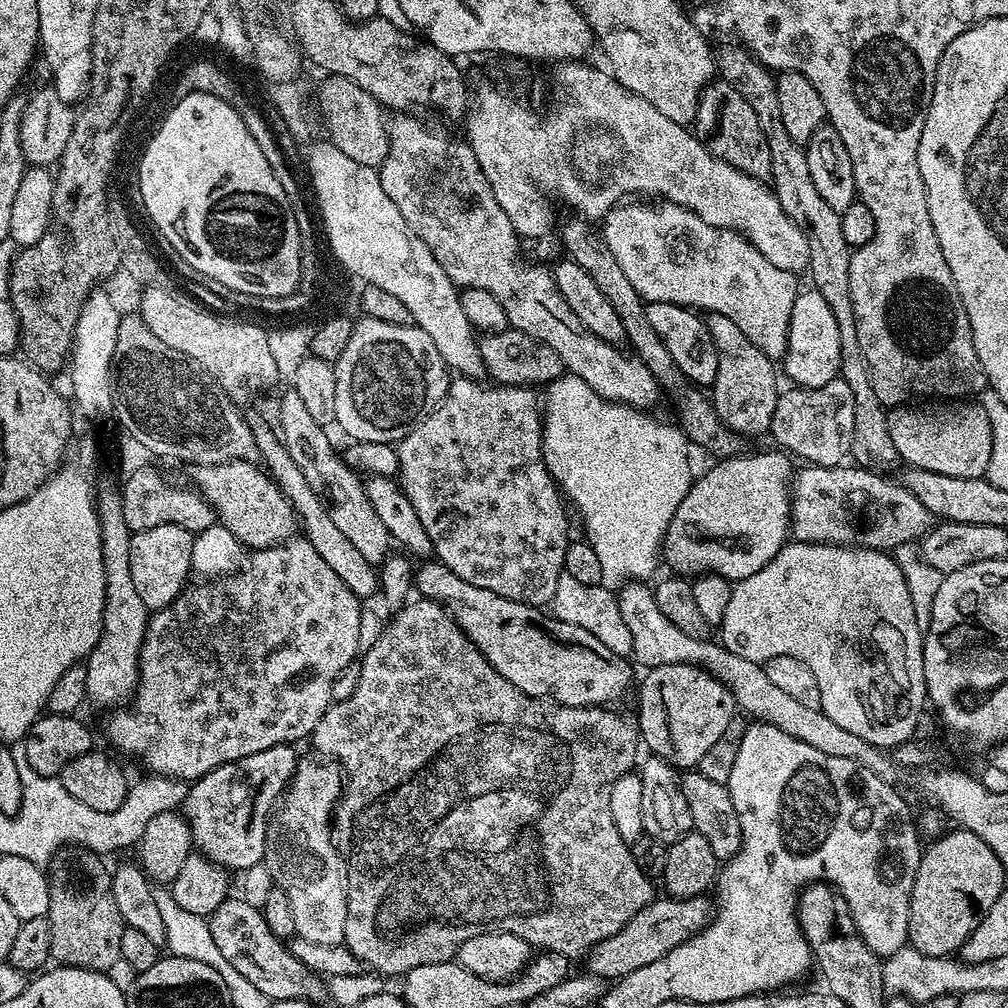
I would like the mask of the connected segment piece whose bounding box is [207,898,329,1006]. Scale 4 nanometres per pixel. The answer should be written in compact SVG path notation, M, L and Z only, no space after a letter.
M229 898L207 917L210 933L214 936L215 945L230 962L255 986L266 998L278 1000L307 1000L313 1006L319 1006L329 999L325 977L311 972L305 964L294 958L291 947L280 940L266 926L266 918L261 909L250 906L243 898Z

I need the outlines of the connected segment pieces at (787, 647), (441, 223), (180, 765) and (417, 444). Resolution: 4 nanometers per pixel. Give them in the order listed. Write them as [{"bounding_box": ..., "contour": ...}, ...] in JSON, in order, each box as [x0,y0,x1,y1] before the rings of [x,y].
[{"bounding_box":[718,542,928,750],"contour":[[[789,542],[784,545],[783,552],[774,554],[774,558],[758,574],[737,583],[730,594],[730,603],[726,605],[726,614],[722,614],[722,622],[718,626],[719,643],[730,650],[730,654],[751,657],[752,648],[772,648],[768,650],[782,650],[783,655],[799,656],[806,662],[818,678],[818,690],[822,690],[822,711],[834,718],[842,730],[850,730],[850,734],[858,734],[858,738],[866,738],[876,748],[885,750],[903,746],[914,734],[914,723],[919,721],[920,703],[925,703],[928,691],[926,678],[922,671],[922,629],[913,623],[910,594],[905,591],[902,570],[884,550],[849,550],[842,544],[802,544]]]},{"bounding_box":[379,114,662,410],"contour":[[[396,114],[388,120],[388,153],[379,166],[382,189],[398,210],[405,222],[430,248],[438,265],[460,290],[477,288],[494,294],[506,310],[509,325],[520,332],[530,334],[538,342],[550,346],[562,358],[565,369],[571,375],[582,378],[594,394],[612,401],[613,404],[629,404],[632,408],[652,410],[652,407],[662,399],[660,384],[655,380],[644,362],[635,354],[623,352],[623,347],[598,338],[574,315],[574,310],[566,306],[566,298],[558,294],[558,286],[552,277],[552,269],[539,263],[527,264],[520,253],[521,237],[516,235],[510,218],[506,218],[506,210],[498,206],[498,198],[494,198],[494,190],[490,190],[490,182],[486,182],[486,174],[482,174],[482,166],[468,145],[467,139],[455,140],[428,124],[423,124],[416,114]]]},{"bounding_box":[104,538,361,782],"contour":[[[293,538],[283,544],[275,544],[273,548],[257,548],[249,556],[252,557],[249,560],[247,557],[246,563],[239,570],[200,582],[204,584],[193,583],[185,587],[180,597],[170,606],[149,615],[146,638],[140,651],[140,680],[136,684],[136,691],[127,706],[117,707],[109,715],[113,716],[104,728],[109,742],[118,751],[125,752],[128,756],[137,756],[149,768],[149,773],[195,782],[218,766],[229,764],[238,758],[246,758],[250,754],[258,754],[258,750],[270,750],[270,746],[279,744],[295,745],[296,740],[307,741],[328,707],[334,702],[334,682],[347,673],[344,671],[351,666],[352,659],[354,664],[361,651],[361,597],[355,596],[346,586],[346,582],[342,582],[342,578],[338,578],[338,574],[334,574],[334,570],[330,570],[326,562],[322,562],[318,550],[314,550],[314,546],[310,546],[306,538]]]},{"bounding_box":[395,375,570,606],"contour":[[[457,375],[449,379],[448,393],[445,394],[444,401],[425,420],[418,422],[418,426],[395,445],[395,450],[400,463],[400,489],[406,494],[406,498],[410,498],[410,506],[418,510],[418,518],[422,518],[426,534],[432,536],[432,550],[437,561],[446,562],[448,568],[454,570],[454,574],[458,574],[458,578],[466,578],[466,582],[482,586],[486,590],[494,590],[494,594],[502,594],[514,602],[537,606],[551,605],[554,590],[558,590],[558,578],[564,575],[564,559],[570,535],[568,536],[568,516],[564,513],[565,501],[560,489],[556,487],[556,481],[544,465],[542,396],[535,387],[493,386],[488,382],[469,380],[465,376]]]}]

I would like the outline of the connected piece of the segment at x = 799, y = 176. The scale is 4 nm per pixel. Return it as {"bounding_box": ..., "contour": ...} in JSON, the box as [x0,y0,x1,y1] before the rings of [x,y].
{"bounding_box":[715,48,898,470],"contour":[[[724,48],[715,53],[716,72],[719,79],[726,81],[754,109],[758,122],[762,122],[762,130],[766,134],[766,142],[770,145],[770,187],[775,192],[778,202],[782,202],[782,210],[790,214],[790,218],[806,234],[806,242],[810,246],[808,255],[807,275],[812,275],[811,287],[830,306],[834,313],[834,322],[838,322],[838,339],[842,341],[842,358],[840,359],[839,379],[850,386],[854,394],[854,438],[852,439],[851,459],[859,467],[873,470],[888,470],[898,457],[894,450],[894,442],[890,439],[888,425],[889,409],[878,402],[878,394],[874,394],[874,386],[870,382],[868,367],[862,354],[862,346],[858,343],[858,330],[854,318],[854,302],[850,302],[850,258],[853,249],[848,247],[842,235],[840,213],[830,210],[829,204],[818,194],[814,187],[814,178],[810,178],[810,166],[806,163],[804,148],[786,134],[786,126],[782,126],[782,113],[778,107],[778,90],[776,76],[765,68],[747,48]]]}

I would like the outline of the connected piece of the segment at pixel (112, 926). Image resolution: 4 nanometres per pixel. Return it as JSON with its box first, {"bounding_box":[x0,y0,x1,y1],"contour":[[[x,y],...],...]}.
{"bounding_box":[48,850,126,974],"contour":[[[87,850],[69,852],[72,852],[69,856],[61,855],[51,865],[48,878],[51,959],[66,968],[85,968],[106,974],[114,962],[121,960],[122,934],[126,927],[114,902],[112,874],[109,865],[104,865],[97,853]]]}

